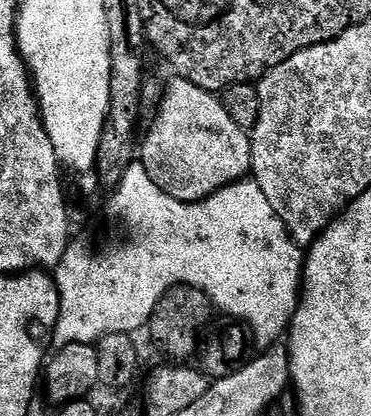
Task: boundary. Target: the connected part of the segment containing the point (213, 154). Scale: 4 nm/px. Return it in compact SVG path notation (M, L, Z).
M171 77L162 94L162 103L158 106L158 115L140 142L140 161L152 176L154 183L168 196L181 202L202 202L220 188L241 182L251 173L250 134L224 112L221 101L211 91L192 84L187 78Z

